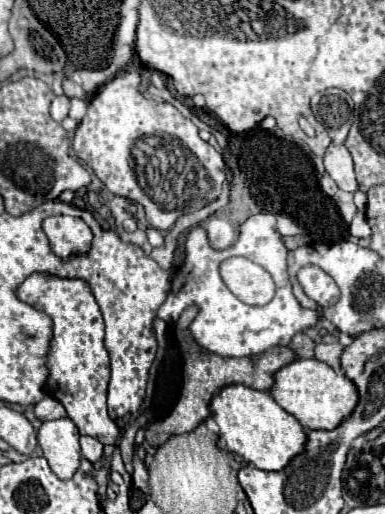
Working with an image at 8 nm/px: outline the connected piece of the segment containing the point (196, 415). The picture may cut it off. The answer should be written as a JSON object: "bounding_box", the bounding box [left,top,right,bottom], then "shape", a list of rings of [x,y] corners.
{"bounding_box":[145,342,295,446],"shape":[[[189,342],[189,346],[183,350],[185,350],[183,386],[181,386],[179,400],[173,404],[173,408],[167,416],[153,418],[145,426],[145,440],[151,446],[161,446],[169,436],[191,432],[201,420],[205,420],[209,416],[207,404],[219,388],[223,388],[227,384],[245,384],[245,386],[251,386],[257,390],[269,390],[273,386],[273,374],[283,364],[289,364],[295,360],[295,354],[291,348],[271,348],[271,350],[259,354],[259,356],[251,356],[251,358],[223,358],[223,356],[203,350],[201,346],[197,346],[193,342]]]}

